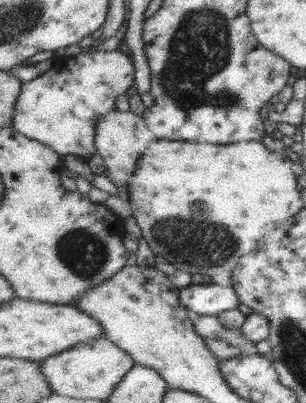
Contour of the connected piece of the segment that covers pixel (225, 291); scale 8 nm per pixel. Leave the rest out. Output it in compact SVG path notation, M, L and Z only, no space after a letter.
M216 283L193 285L180 289L180 300L188 311L196 315L219 315L222 311L236 309L240 305L240 296L234 286L223 286Z

